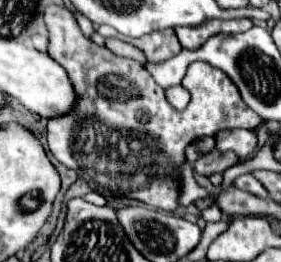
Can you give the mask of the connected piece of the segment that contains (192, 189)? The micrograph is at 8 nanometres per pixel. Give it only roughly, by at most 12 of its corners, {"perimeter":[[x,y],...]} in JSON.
{"perimeter":[[192,164],[180,170],[180,204],[192,204],[206,196],[206,190],[194,182]]}

